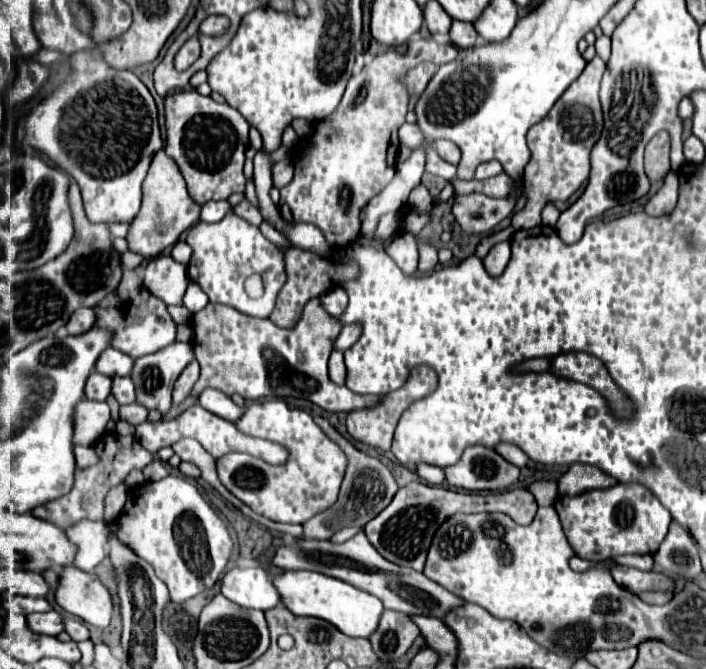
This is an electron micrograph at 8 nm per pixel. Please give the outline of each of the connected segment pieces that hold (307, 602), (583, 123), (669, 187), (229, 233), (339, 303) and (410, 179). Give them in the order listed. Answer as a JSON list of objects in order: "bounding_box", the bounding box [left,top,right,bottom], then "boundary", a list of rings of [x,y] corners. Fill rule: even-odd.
[{"bounding_box":[273,571,383,637],"boundary":[[[285,571],[273,581],[273,585],[277,585],[277,591],[281,593],[281,603],[289,611],[293,611],[299,617],[305,615],[329,621],[349,637],[369,637],[377,629],[379,617],[383,613],[383,605],[377,597],[323,573]]]},{"bounding_box":[513,57,605,229],"boundary":[[[593,57],[583,69],[581,77],[561,95],[549,115],[529,129],[531,161],[523,173],[523,187],[527,203],[513,215],[513,229],[533,229],[541,225],[541,209],[549,201],[567,201],[589,177],[589,153],[597,143],[603,127],[603,113],[599,103],[599,83],[605,73],[605,61]]]},{"bounding_box":[645,171,679,215],"boundary":[[[671,171],[669,175],[665,175],[665,183],[661,185],[661,189],[647,201],[645,213],[649,215],[671,213],[677,205],[677,191],[679,191],[679,179],[677,173]]]},{"bounding_box":[187,209,287,317],"boundary":[[[231,209],[219,223],[199,221],[197,225],[193,225],[187,233],[187,243],[193,249],[191,261],[187,265],[189,279],[201,285],[211,303],[229,305],[251,317],[269,317],[287,275],[283,253],[267,237],[263,237],[259,227],[249,225]],[[253,273],[259,273],[265,283],[265,293],[259,299],[251,299],[243,289],[245,279]]]},{"bounding_box":[321,287,347,317],"boundary":[[[333,287],[333,289],[329,289],[327,293],[321,295],[321,301],[323,301],[325,309],[329,311],[329,315],[339,317],[339,313],[345,311],[345,301],[347,301],[347,297],[345,297],[345,291],[343,291],[341,287]]]},{"bounding_box":[399,149,425,183],"boundary":[[[413,149],[411,157],[399,167],[399,177],[405,183],[419,183],[421,175],[423,175],[423,167],[425,167],[425,155],[421,149]]]}]

